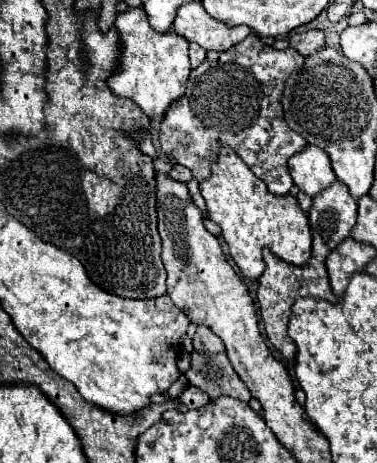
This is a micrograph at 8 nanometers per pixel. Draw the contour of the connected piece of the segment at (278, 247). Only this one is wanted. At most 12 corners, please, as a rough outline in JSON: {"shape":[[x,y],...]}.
{"shape":[[230,146],[200,184],[246,278],[310,260],[308,214]]}

